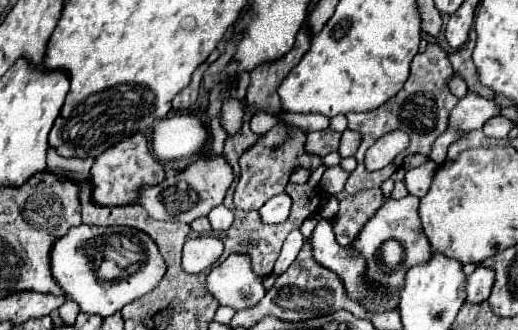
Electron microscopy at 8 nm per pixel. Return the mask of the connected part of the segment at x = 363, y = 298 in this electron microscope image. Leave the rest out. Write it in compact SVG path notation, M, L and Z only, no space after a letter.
M320 219L314 233L312 233L312 255L316 259L318 265L326 267L326 269L332 269L334 273L342 275L342 281L346 285L346 291L352 299L360 301L368 311L374 311L374 313L380 313L380 311L388 311L388 309L396 309L398 305L398 295L386 295L382 289L378 287L372 287L366 283L364 279L364 259L352 249L352 247L340 247L334 239L334 231L332 231L332 223L328 219Z

